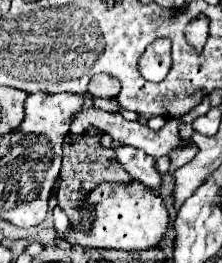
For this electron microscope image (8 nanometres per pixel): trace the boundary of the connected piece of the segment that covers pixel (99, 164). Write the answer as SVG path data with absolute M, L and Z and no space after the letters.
M69 133L62 145L63 157L60 176L64 182L60 184L60 190L58 190L58 206L66 212L70 222L76 224L76 228L88 228L88 224L92 224L92 222L86 222L86 216L82 216L82 212L80 212L80 206L84 204L82 198L88 196L88 192L92 192L92 188L100 186L102 182L116 182L116 184L132 182L128 172L118 164L115 151L112 148L102 147L100 139L101 135L91 137L85 134Z

